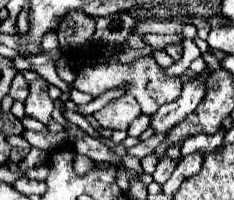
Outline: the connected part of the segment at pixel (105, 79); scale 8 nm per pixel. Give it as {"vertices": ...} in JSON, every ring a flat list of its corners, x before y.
{"vertices":[[147,55,143,59,137,59,129,65,121,65,121,63,95,63,91,57,83,59,85,65,77,69,77,79,75,79,75,89,83,91,83,93,91,93,93,97,113,89,113,87,123,87,127,85,127,93,131,93,137,103,141,105,145,115,153,115,161,105,171,103,179,97,181,93,181,81,179,77,165,77,163,69]]}

